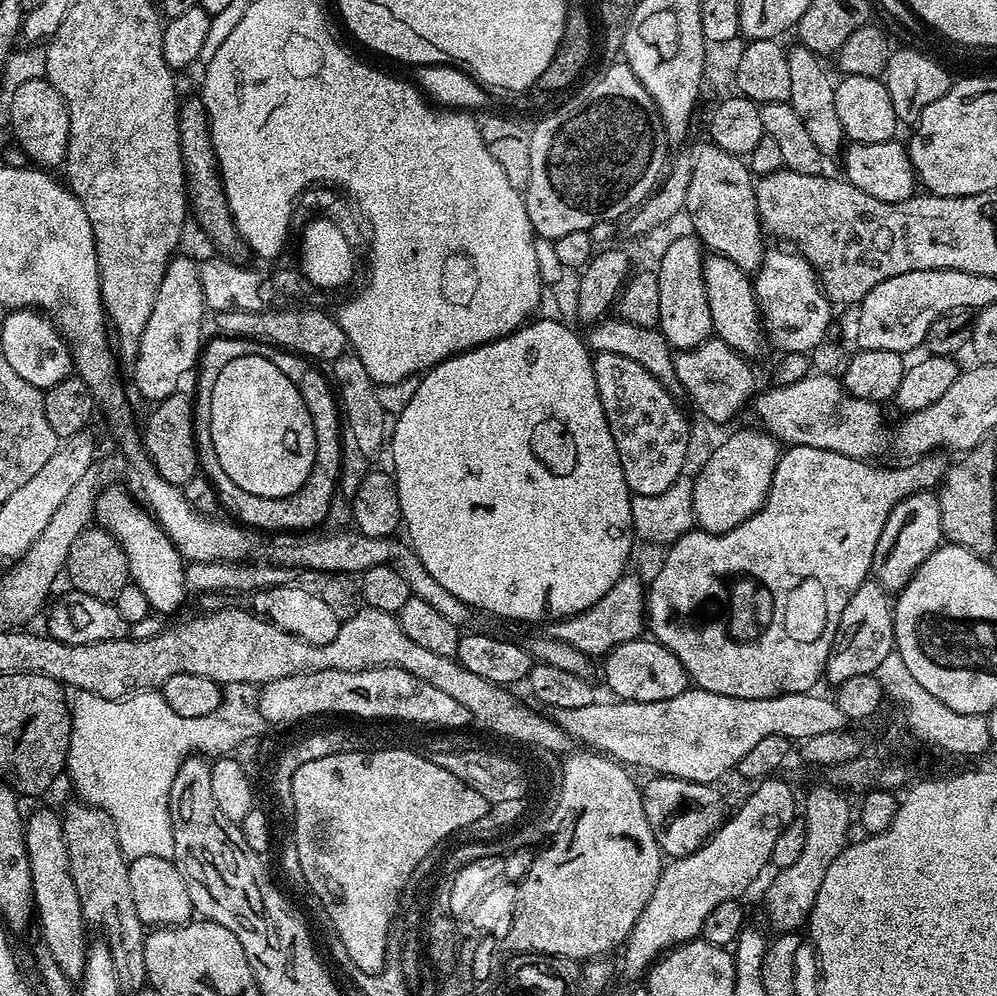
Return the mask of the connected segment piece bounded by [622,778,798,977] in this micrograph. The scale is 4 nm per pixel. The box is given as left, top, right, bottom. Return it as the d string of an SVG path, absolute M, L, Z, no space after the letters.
M780 778L761 779L753 787L757 788L749 794L748 801L733 816L731 813L698 851L677 856L663 865L658 886L654 886L654 894L650 894L650 902L646 902L646 910L642 910L638 922L634 922L634 930L622 948L624 968L630 975L643 977L654 961L659 960L668 949L684 944L687 940L697 939L702 930L702 922L706 922L710 910L714 910L718 902L743 897L743 892L759 878L760 871L764 867L766 869L769 867L774 841L777 840L778 834L782 834L782 830L790 826L790 822L798 816L798 796L796 800L791 786L786 781L776 779Z

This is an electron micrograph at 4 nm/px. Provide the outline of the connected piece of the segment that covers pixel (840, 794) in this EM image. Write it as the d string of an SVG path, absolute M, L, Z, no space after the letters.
M825 782L819 784L817 788L810 789L808 797L802 800L806 846L794 866L786 866L775 873L776 877L764 896L764 912L780 934L796 932L807 925L814 898L818 898L818 889L822 886L822 878L826 878L826 870L830 870L830 862L834 862L834 858L838 858L838 854L849 843L848 825L854 820L853 809L852 812L848 809L849 797L838 787Z

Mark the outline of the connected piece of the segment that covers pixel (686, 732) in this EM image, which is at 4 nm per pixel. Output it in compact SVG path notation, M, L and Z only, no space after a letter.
M695 686L689 687L687 691L684 691L682 694L678 694L677 697L669 698L666 701L654 701L654 702L638 702L634 700L616 700L615 702L611 702L612 704L603 704L603 702L597 702L591 704L590 706L578 706L574 710L566 710L565 708L557 708L554 712L554 719L557 725L562 730L566 730L568 734L570 734L573 738L573 741L580 742L582 740L585 744L583 744L587 749L597 750L605 756L612 757L613 760L620 761L621 764L625 766L633 766L632 764L637 764L640 768L649 768L649 773L659 774L661 776L676 776L679 780L692 780L695 784L710 784L715 785L717 783L716 779L719 776L724 776L728 771L735 769L742 758L746 758L746 754L750 754L750 750L754 750L754 746L758 746L758 742L762 742L762 738L770 738L770 734L778 734L779 736L786 737L789 742L802 742L806 738L814 738L814 734L830 734L830 730L842 730L846 727L846 721L844 715L842 714L842 710L838 710L838 706L836 705L835 699L829 698L828 700L824 696L812 696L811 691L806 692L791 692L790 694L786 694L785 696L771 696L770 698L734 698L733 696L727 696L726 694L714 694L713 692L707 692L706 690L702 690L701 688L697 688Z

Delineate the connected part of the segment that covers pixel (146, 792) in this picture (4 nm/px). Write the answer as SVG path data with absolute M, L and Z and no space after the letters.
M226 684L218 710L202 714L202 718L182 718L166 706L166 698L159 691L149 690L125 696L123 700L107 700L93 692L77 691L71 697L72 733L68 747L66 776L72 779L81 801L106 810L114 818L120 849L129 861L138 858L166 858L174 854L174 830L170 818L170 790L174 778L185 760L193 754L204 758L220 758L235 753L246 738L263 733L263 718L257 693L250 684Z

